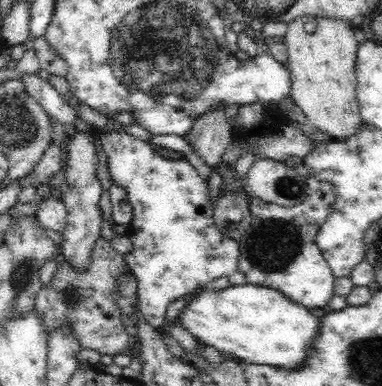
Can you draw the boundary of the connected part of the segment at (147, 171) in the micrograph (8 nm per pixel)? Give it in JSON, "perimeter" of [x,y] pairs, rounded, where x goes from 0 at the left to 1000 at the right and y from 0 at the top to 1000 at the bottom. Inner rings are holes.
{"perimeter":[[[327,339],[283,342],[264,358],[277,396],[277,430],[293,477],[330,490],[335,526],[346,534],[348,565],[332,585],[330,619],[346,642],[322,655],[325,679],[359,720],[359,764],[366,808],[380,832],[403,852],[416,852],[437,798],[471,769],[503,762],[516,746],[555,738],[565,720],[599,718],[620,699],[626,637],[615,619],[597,617],[560,585],[560,541],[545,518],[545,477],[529,472],[518,446],[490,415],[429,407],[414,383],[348,355]]]}

